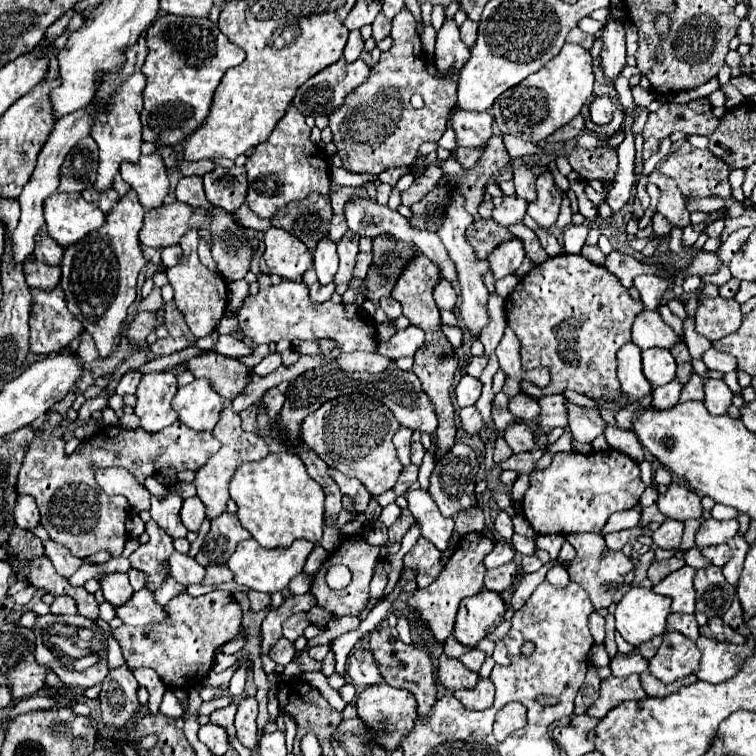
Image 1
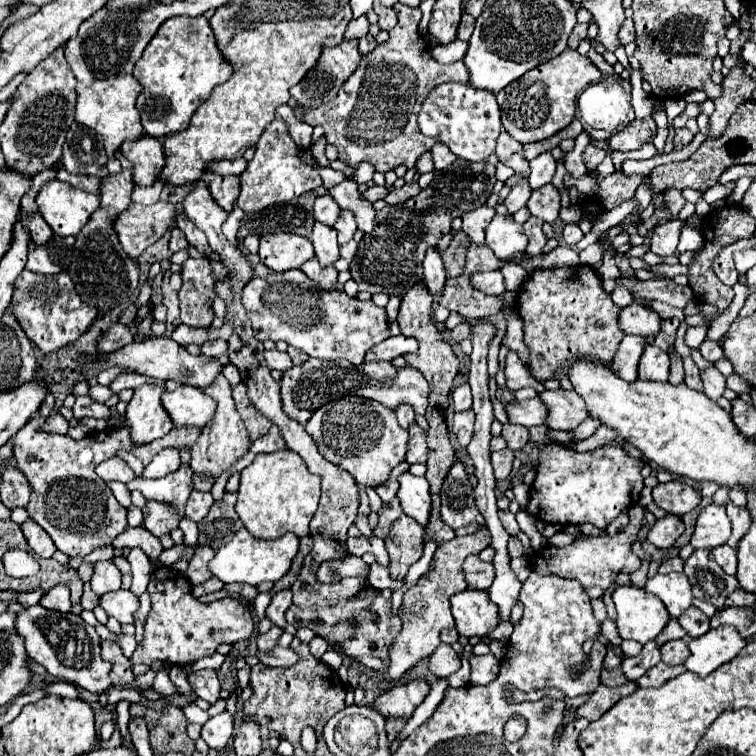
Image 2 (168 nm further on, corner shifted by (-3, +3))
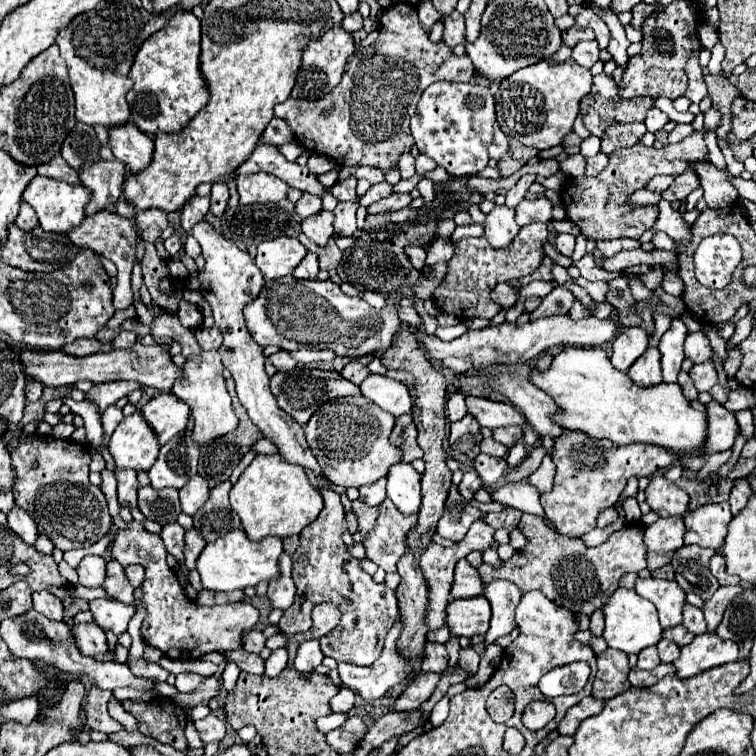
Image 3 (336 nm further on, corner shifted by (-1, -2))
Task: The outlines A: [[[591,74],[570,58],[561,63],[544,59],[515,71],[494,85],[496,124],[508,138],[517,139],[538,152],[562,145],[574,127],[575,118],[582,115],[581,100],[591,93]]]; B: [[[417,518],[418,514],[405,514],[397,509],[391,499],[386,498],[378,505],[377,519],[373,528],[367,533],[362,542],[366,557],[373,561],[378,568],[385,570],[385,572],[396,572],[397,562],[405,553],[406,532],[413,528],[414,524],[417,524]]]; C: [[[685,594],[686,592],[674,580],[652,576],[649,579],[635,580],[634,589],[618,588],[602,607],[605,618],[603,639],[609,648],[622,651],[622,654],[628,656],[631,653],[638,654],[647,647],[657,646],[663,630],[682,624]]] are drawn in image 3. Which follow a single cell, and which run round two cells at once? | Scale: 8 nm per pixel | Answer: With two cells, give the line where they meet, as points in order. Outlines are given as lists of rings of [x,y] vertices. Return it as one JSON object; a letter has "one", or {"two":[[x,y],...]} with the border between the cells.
{"A":"one","B":"one","C":{"two":[[633,589],[656,609],[658,621],[663,629]]}}

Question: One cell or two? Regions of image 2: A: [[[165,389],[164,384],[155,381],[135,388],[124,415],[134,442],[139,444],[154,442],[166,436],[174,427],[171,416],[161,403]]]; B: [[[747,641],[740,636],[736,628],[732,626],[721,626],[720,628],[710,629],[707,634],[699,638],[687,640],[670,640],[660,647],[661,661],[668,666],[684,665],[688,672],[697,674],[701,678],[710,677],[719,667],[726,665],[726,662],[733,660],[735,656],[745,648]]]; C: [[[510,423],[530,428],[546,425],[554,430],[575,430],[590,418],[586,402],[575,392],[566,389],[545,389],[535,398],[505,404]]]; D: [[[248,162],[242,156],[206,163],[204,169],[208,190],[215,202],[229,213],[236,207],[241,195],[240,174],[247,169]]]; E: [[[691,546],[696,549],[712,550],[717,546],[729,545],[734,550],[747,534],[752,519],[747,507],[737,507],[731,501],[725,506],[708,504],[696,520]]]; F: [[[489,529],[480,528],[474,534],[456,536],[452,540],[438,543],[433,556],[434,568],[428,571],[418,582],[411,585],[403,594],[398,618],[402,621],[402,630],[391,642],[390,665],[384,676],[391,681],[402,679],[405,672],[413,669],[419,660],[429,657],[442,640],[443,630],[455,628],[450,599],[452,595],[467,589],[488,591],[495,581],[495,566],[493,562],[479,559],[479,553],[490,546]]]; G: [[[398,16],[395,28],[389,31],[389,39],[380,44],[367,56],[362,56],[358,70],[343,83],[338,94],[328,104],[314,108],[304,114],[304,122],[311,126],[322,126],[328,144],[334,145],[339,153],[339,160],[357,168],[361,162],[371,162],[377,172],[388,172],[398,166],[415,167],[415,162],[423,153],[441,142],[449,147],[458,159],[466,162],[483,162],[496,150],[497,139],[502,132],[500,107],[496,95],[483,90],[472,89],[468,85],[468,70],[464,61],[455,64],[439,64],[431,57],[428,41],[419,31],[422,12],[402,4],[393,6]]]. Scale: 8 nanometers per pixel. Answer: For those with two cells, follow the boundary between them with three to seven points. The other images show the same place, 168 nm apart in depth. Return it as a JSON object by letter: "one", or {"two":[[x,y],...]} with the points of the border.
{"A":"one","B":{"two":[[688,640],[689,655],[684,665]]},"C":{"two":[[538,394],[538,397],[546,405],[546,424]]},"D":{"two":[[239,175],[212,174],[208,176]]},"E":{"two":[[726,507],[725,512],[731,523],[730,534],[726,541],[727,544]]},"F":{"two":[[477,555],[470,554],[462,562],[462,570],[468,588]]},"G":{"two":[[467,83],[441,83],[424,98],[416,115],[418,129],[438,141]]}}

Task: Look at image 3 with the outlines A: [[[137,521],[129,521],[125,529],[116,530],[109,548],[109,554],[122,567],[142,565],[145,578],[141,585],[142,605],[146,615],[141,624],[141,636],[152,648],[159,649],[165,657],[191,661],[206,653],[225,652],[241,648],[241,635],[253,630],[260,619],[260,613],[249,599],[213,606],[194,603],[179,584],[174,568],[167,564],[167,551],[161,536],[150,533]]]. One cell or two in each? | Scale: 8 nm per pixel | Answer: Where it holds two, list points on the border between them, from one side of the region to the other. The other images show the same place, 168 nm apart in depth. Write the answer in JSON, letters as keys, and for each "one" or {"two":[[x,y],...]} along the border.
{"A":"one"}

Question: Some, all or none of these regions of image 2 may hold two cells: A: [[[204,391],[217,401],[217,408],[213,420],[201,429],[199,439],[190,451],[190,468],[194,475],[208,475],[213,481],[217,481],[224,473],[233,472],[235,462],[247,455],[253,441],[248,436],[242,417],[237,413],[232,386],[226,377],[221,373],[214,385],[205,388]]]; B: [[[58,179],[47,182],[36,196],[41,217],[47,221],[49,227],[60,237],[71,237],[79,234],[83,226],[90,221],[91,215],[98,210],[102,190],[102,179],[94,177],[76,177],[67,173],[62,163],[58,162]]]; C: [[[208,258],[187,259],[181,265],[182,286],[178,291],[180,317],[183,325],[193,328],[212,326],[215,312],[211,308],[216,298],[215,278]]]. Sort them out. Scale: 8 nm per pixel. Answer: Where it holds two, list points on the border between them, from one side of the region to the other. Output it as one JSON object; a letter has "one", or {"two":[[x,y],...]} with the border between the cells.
{"A":"one","B":{"two":[[57,179],[94,193],[99,197]]},"C":"one"}

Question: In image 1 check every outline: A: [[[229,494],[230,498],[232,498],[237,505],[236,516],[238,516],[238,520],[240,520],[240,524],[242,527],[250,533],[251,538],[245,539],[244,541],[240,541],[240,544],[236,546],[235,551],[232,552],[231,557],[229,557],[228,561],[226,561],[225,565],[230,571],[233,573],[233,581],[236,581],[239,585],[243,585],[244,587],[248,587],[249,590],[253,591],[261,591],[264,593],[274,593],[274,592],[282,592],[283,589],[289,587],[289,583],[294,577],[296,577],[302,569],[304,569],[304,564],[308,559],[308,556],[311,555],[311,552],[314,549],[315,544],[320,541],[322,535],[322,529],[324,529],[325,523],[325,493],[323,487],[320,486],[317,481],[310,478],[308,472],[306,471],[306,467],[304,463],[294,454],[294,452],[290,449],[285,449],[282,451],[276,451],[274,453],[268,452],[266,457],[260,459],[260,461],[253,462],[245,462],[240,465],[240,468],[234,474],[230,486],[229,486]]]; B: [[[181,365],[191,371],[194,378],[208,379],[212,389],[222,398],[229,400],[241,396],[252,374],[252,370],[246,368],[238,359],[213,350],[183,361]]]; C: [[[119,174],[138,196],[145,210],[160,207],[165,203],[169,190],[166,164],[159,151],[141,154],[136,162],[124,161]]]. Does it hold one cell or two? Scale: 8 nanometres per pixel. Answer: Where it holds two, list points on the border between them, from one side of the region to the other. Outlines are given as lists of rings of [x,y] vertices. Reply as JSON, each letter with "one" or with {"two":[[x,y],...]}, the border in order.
{"A":{"two":[[251,538],[266,548],[288,546],[299,538],[306,538],[315,543]]},"B":"one","C":"one"}

